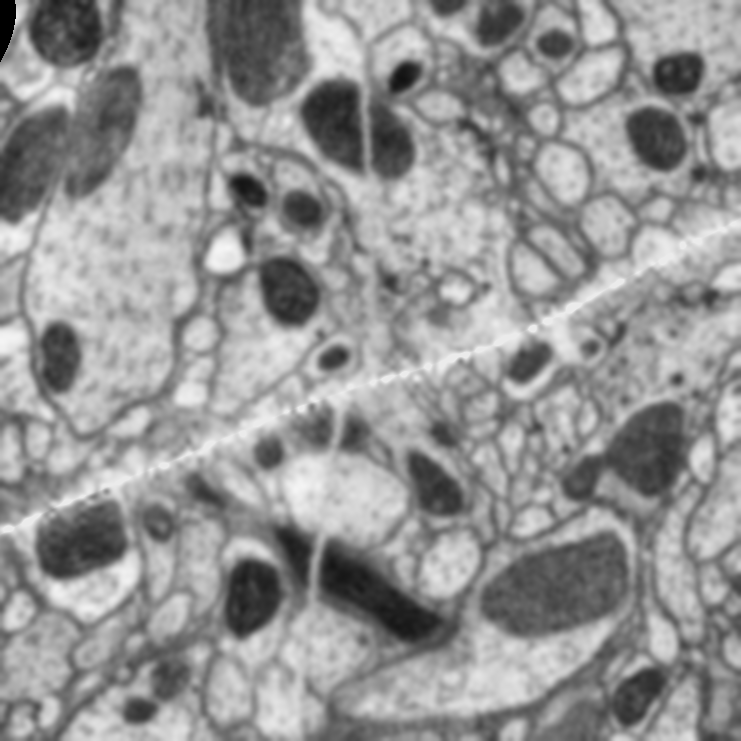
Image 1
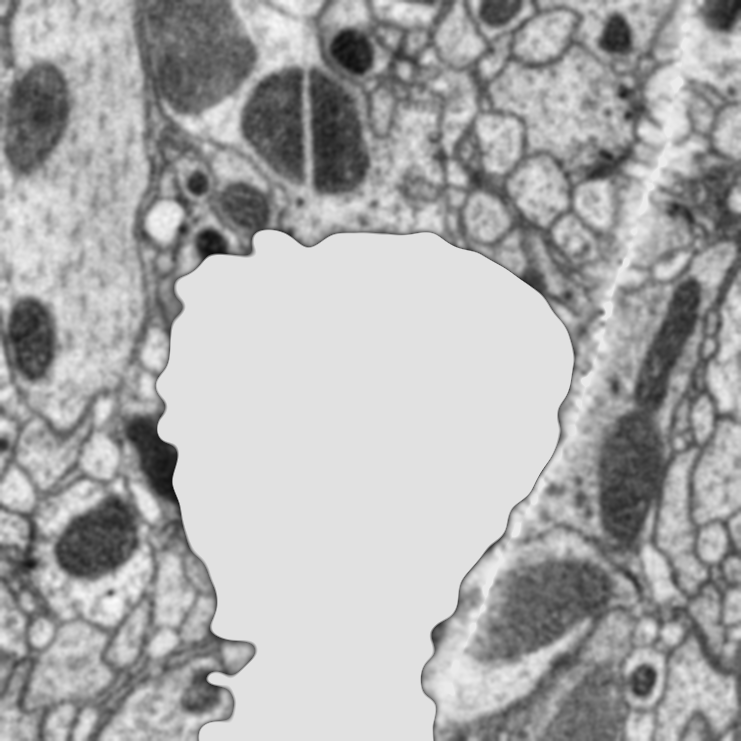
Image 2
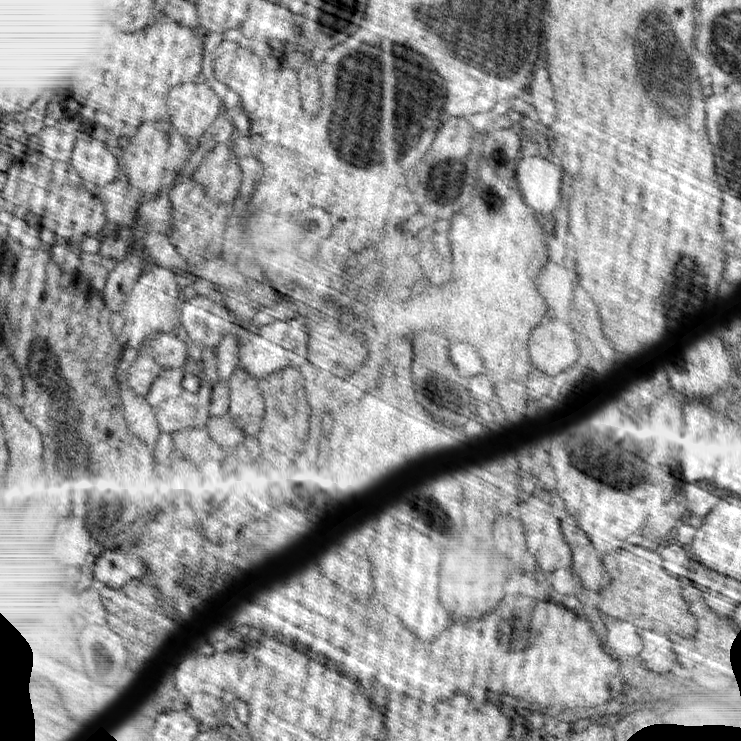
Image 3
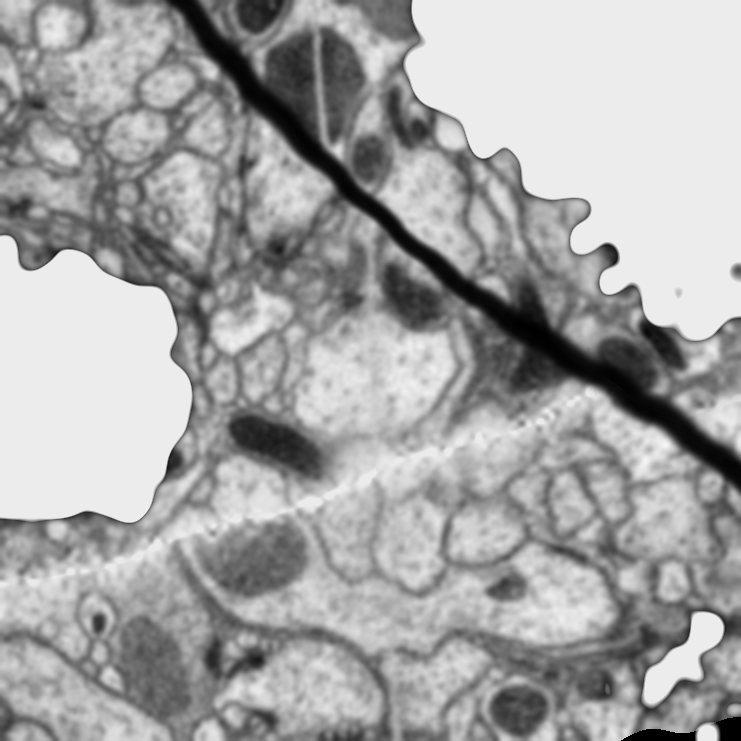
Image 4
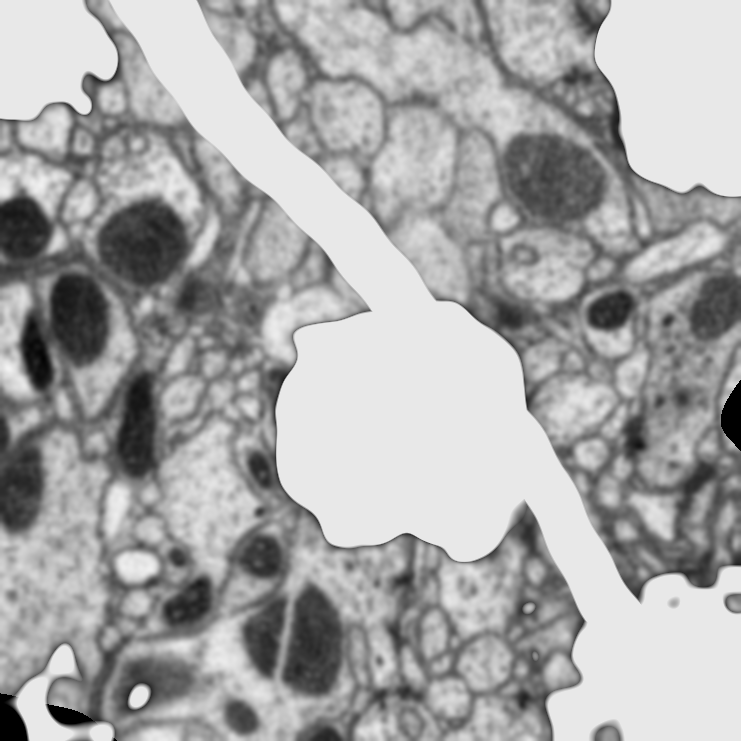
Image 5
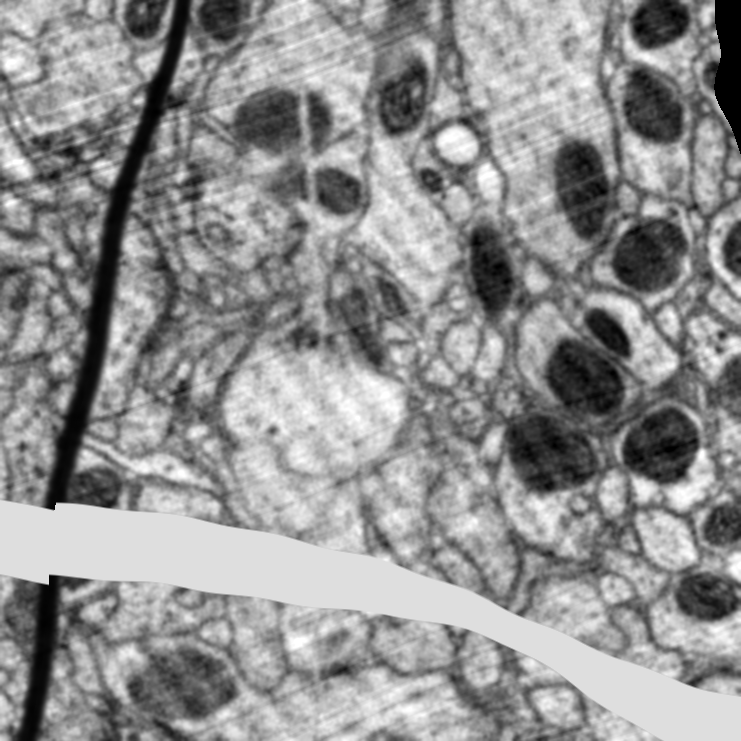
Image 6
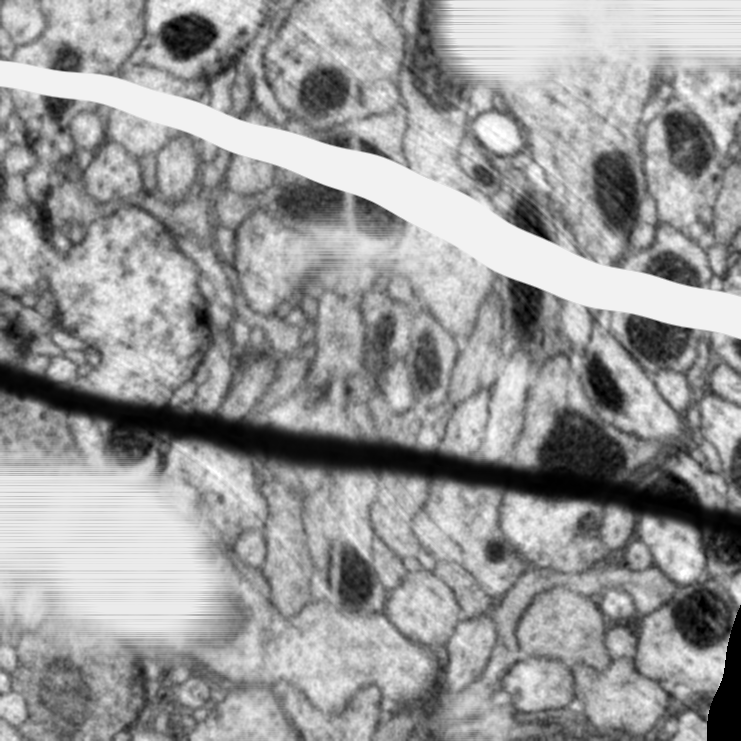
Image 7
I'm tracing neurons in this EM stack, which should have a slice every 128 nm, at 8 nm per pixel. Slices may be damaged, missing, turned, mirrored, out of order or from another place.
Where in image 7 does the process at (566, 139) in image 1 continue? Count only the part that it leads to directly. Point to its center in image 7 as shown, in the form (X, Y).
(94, 14)

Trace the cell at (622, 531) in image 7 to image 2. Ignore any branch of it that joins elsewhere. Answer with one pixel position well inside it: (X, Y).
(13, 492)

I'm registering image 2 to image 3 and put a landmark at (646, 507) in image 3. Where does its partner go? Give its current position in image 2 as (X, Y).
(70, 580)

